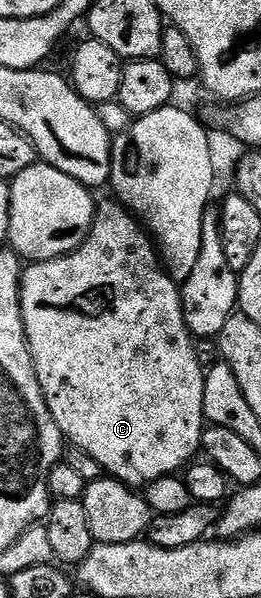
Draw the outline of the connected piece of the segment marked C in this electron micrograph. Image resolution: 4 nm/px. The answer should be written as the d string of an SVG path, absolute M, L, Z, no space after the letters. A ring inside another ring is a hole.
M109 198L106 204L98 203L93 213L89 237L75 251L59 258L30 263L21 274L21 309L25 340L29 343L35 374L39 378L43 398L59 426L62 437L72 447L91 454L91 458L99 462L102 473L108 474L114 480L120 480L122 484L148 486L159 478L180 473L196 457L193 455L201 452L201 434L207 427L203 410L206 369L201 368L200 362L197 361L197 352L193 349L195 337L190 334L183 318L179 284L166 272L149 232L125 205L113 198Z

